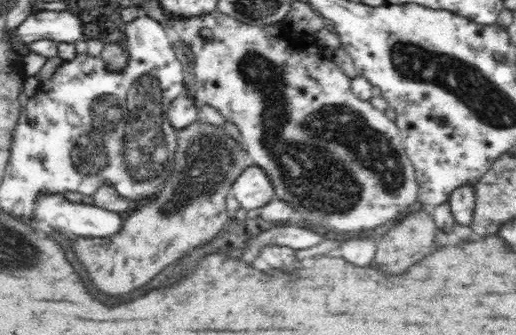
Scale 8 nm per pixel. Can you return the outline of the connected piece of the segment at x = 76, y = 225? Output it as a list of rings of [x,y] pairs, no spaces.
[[[39,194],[32,216],[37,220],[47,222],[54,230],[67,233],[71,236],[82,237],[85,240],[91,238],[105,238],[116,235],[122,229],[124,214],[111,212],[95,205],[74,203],[62,194]]]

